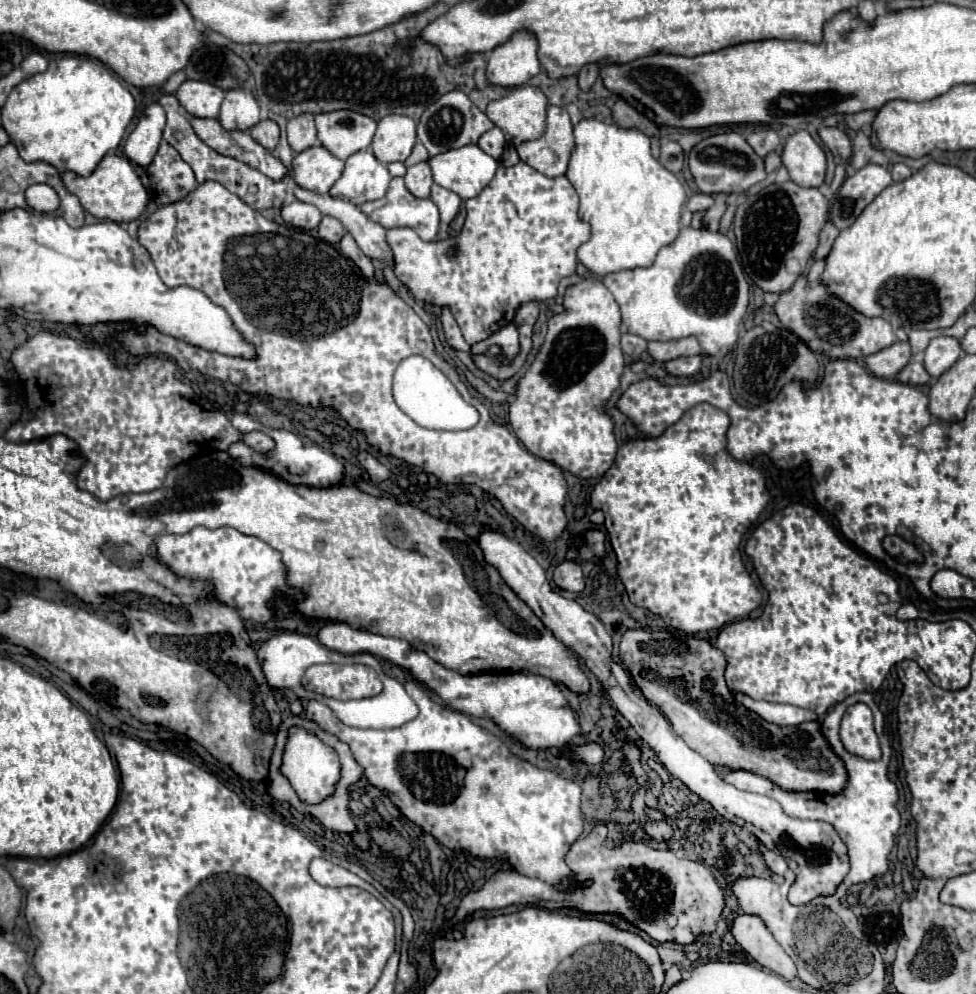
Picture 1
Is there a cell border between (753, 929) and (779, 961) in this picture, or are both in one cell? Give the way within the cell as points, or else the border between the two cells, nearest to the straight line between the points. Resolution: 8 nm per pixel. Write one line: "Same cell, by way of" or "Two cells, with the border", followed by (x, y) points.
Same cell, by way of (764, 944)

